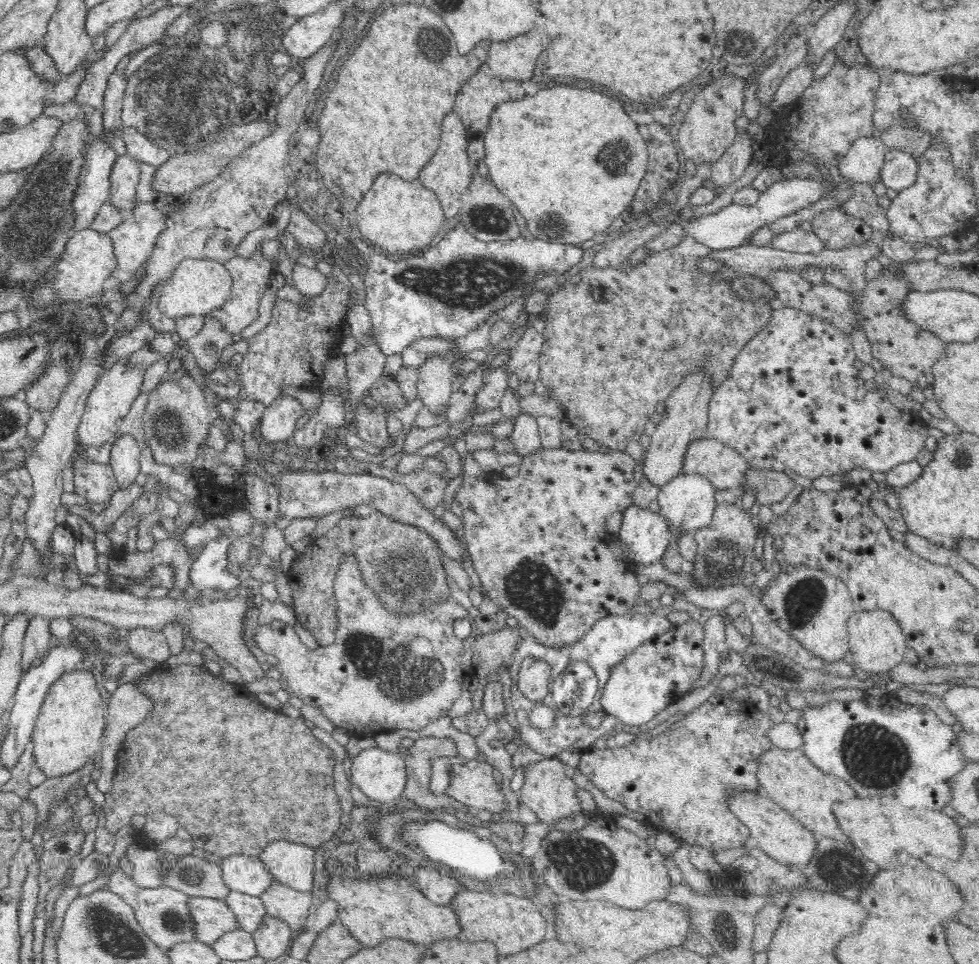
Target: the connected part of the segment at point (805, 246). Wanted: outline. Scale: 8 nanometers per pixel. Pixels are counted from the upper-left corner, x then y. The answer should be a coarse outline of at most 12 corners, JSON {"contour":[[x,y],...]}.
{"contour":[[801,228],[784,231],[770,246],[810,254],[824,249],[825,238]]}

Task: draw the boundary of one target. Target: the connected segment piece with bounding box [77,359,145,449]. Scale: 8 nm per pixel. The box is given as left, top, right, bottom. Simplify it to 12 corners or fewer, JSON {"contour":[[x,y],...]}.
{"contour":[[120,359],[90,391],[81,449],[113,442],[145,370]]}

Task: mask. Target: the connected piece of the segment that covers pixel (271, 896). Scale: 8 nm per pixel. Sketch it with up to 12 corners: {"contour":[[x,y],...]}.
{"contour":[[274,880],[259,897],[267,915],[304,930],[312,893]]}

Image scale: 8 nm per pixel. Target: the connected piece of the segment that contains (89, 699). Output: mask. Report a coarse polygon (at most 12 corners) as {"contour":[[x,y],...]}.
{"contour":[[79,667],[49,688],[35,767],[70,774],[97,756],[105,702]]}

